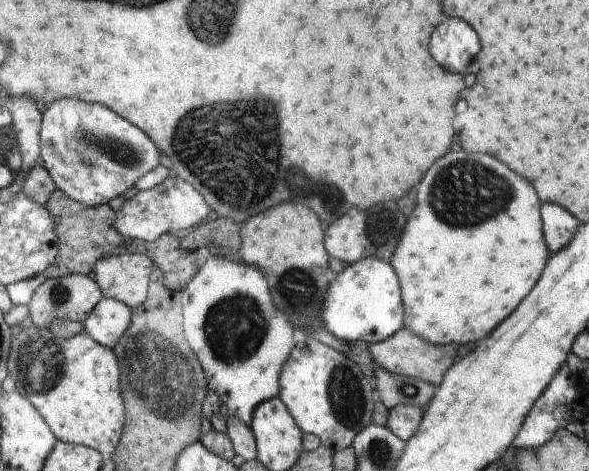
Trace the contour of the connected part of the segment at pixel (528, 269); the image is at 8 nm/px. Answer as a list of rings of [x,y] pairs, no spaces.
[[[450,152],[450,156],[442,156],[434,168],[430,168],[430,176],[418,184],[418,204],[414,212],[410,214],[410,228],[406,228],[406,240],[402,240],[402,248],[398,248],[398,256],[390,258],[390,264],[398,268],[398,277],[401,285],[402,300],[405,303],[405,326],[415,332],[423,339],[429,340],[432,344],[445,345],[456,343],[458,345],[467,342],[476,342],[488,336],[502,322],[509,318],[510,314],[518,308],[518,305],[526,296],[540,276],[548,260],[548,247],[544,235],[542,234],[542,223],[540,220],[541,206],[536,188],[532,184],[512,172],[506,164],[502,164],[498,158],[488,156],[488,154],[472,154],[472,152]]]

